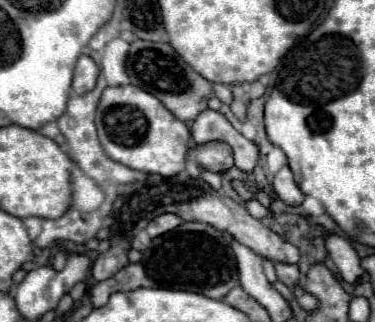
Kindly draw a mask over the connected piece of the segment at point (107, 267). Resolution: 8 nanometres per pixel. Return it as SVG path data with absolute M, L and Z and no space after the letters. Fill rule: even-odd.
M185 171L175 175L175 177L159 177L159 175L149 175L145 183L135 185L139 189L121 195L111 211L109 217L109 229L111 229L111 249L107 253L101 253L95 263L93 263L93 277L95 281L103 281L109 279L113 273L117 273L119 269L123 269L129 261L127 261L127 251L131 249L131 239L149 225L149 221L161 213L177 213L183 221L203 221L213 225L219 231L227 231L233 235L233 239L237 239L241 245L249 247L253 253L257 253L259 257L271 259L271 261L279 261L279 263L297 263L299 261L299 249L285 241L283 237L279 237L275 231L271 231L269 227L265 227L259 219L251 217L247 213L247 209L239 203L235 203L229 197L219 195L215 189L211 189L211 185L207 185L203 179L191 179Z

